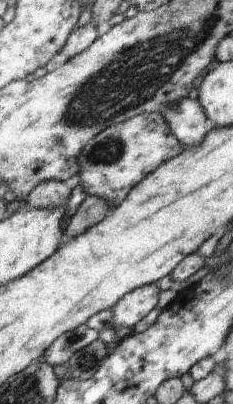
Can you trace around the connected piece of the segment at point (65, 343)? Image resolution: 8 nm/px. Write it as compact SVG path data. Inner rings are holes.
M87 324L80 325L55 340L45 352L43 360L52 366L68 365L76 352L90 346L98 338L100 338L100 331L90 328Z

